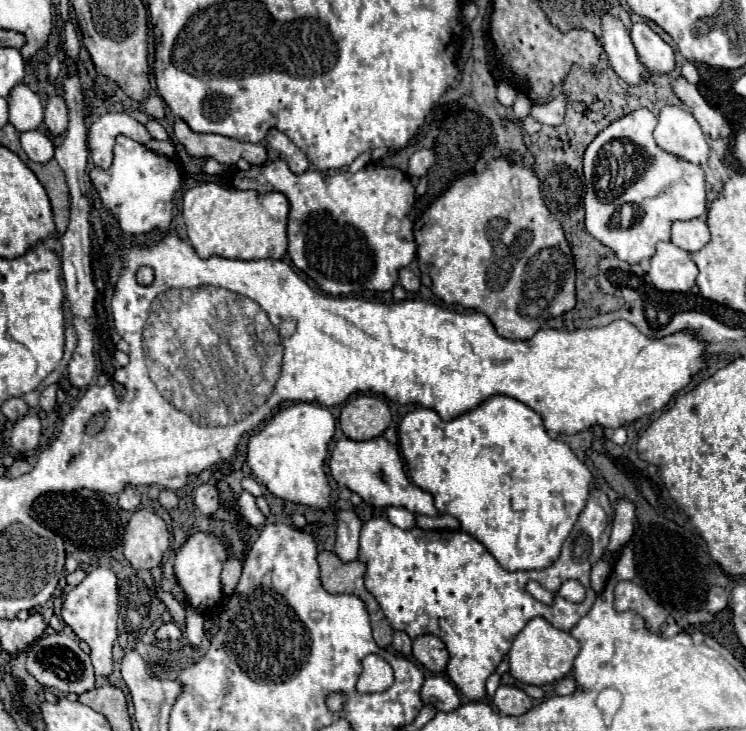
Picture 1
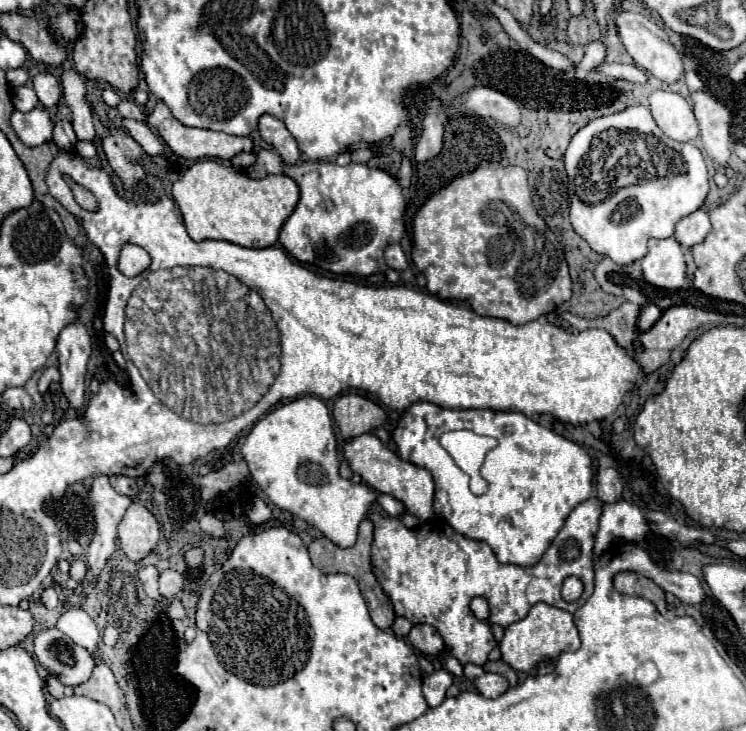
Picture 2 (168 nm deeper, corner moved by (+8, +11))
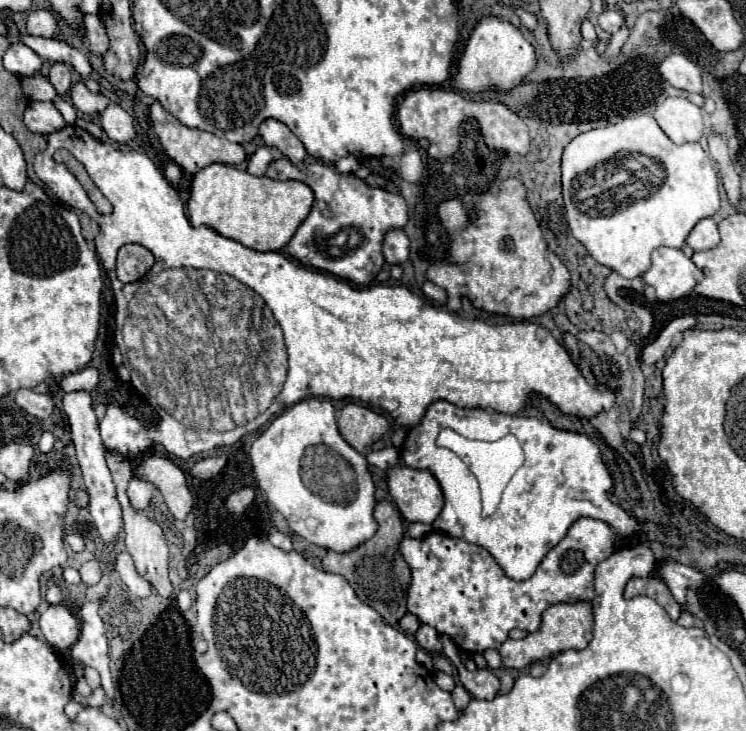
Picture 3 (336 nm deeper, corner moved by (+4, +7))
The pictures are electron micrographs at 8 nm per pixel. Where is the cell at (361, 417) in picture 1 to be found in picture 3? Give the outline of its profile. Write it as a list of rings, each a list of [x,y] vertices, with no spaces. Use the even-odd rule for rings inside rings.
[[[348,403],[342,407],[338,417],[340,435],[358,451],[362,453],[368,445],[378,441],[388,431],[388,421],[384,415],[374,413],[368,407]]]

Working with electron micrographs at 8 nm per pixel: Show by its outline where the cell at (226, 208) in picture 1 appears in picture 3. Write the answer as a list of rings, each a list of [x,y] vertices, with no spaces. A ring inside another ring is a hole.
[[[212,163],[200,169],[190,187],[188,217],[194,227],[206,225],[222,237],[256,251],[280,251],[312,209],[314,193],[302,181],[274,181],[254,177],[232,165]]]

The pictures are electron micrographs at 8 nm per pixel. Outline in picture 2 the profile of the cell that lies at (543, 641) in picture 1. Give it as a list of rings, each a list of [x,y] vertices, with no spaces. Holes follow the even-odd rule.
[[[536,603],[530,609],[528,617],[506,627],[506,633],[500,641],[502,661],[508,663],[514,671],[524,671],[524,673],[534,669],[544,659],[556,659],[560,653],[576,651],[578,647],[580,647],[580,637],[574,623],[574,615],[564,609],[552,607],[548,603]]]

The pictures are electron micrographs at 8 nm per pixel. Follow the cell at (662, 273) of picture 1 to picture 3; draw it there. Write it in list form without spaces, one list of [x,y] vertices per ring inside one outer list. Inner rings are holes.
[[[660,247],[652,253],[652,267],[642,279],[654,287],[660,301],[672,301],[686,297],[702,279],[702,273],[682,249]]]

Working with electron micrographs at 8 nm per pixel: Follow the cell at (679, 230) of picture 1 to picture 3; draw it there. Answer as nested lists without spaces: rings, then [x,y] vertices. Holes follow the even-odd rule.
[[[706,217],[694,225],[692,233],[686,239],[686,245],[692,247],[694,251],[704,251],[704,249],[716,247],[718,241],[720,241],[720,235],[716,229],[716,221],[712,217]]]

